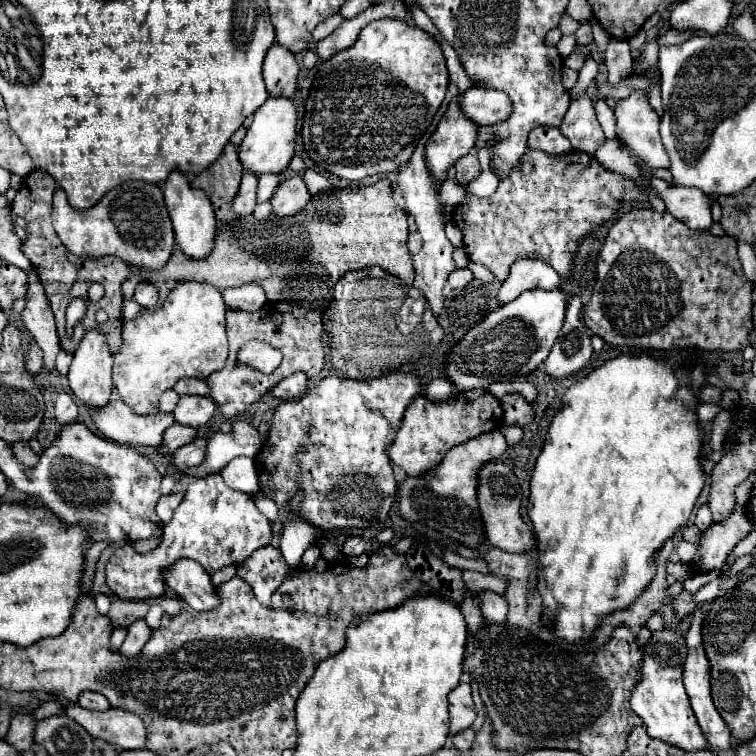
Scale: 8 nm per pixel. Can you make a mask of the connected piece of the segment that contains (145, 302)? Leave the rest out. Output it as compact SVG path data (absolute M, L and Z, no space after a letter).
M147 282L147 284L139 284L139 286L135 288L133 300L135 300L137 304L141 304L143 308L153 308L153 306L157 304L157 300L159 300L159 294L157 294L155 286Z

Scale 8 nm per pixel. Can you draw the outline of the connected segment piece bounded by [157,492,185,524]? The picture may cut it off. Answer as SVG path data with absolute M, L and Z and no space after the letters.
M177 492L177 494L167 494L167 496L159 498L159 502L157 502L157 516L161 518L163 524L167 524L173 518L173 512L183 502L183 496L185 496L183 492Z

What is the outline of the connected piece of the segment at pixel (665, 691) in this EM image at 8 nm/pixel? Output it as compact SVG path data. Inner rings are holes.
M661 630L651 636L651 644L647 644L643 652L643 678L637 682L631 694L631 710L643 718L647 734L651 738L663 740L671 746L677 746L687 752L709 750L709 744L697 724L693 708L689 704L689 696L683 688L683 662L687 656L685 640L677 630Z

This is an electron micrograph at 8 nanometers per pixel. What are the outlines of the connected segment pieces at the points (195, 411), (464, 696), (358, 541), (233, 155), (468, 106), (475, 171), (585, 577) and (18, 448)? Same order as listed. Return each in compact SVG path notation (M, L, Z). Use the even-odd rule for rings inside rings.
M181 396L177 408L173 410L175 422L185 426L203 426L211 420L215 412L215 402L209 396Z
M459 684L449 694L449 714L451 714L451 736L469 728L475 720L475 704L471 698L471 684Z
M351 536L343 544L343 554L345 556L359 556L365 552L365 540L361 536Z
M227 144L223 154L205 172L193 178L191 186L203 190L213 202L217 224L231 224L233 220L241 218L231 208L231 202L239 192L241 176L243 176L243 166L239 162L237 148L233 144Z
M469 88L461 94L461 110L479 126L491 126L511 116L511 100L507 94L491 88Z
M471 150L463 160L457 160L455 170L457 170L457 180L459 180L461 186L467 186L469 182L473 182L481 174L477 152Z
M621 354L617 358L607 360L599 368L595 368L581 382L573 384L567 390L567 394L563 396L565 404L553 416L553 422L549 426L549 442L543 446L543 450L537 458L537 464L535 464L535 470L531 476L531 496L529 496L531 506L533 506L533 510L529 510L529 518L535 528L537 548L541 552L553 548L553 560L541 562L541 566L545 566L545 568L539 574L537 588L543 598L543 608L557 610L555 634L559 638L565 638L567 642L573 642L573 644L585 642L595 632L595 624L599 618L603 618L607 612L611 612L615 608L627 608L627 604L631 604L631 600L635 600L635 596L639 596L639 592L643 592L643 588L647 588L647 584L653 580L653 576L655 576L653 556L683 524L687 524L687 520L693 512L693 506L695 506L695 502L703 490L703 484L705 484L705 472L699 462L701 448L703 448L703 432L701 432L699 418L695 412L697 404L699 404L699 390L703 388L703 384L705 384L703 364L673 370L669 362L657 360L649 354L641 354L641 356Z
M17 442L17 444L13 444L13 446L11 446L11 450L13 450L15 458L17 458L21 464L29 466L29 468L33 468L33 466L39 462L39 456L37 456L37 454L33 454L33 450L29 448L29 444L27 444L27 442Z

